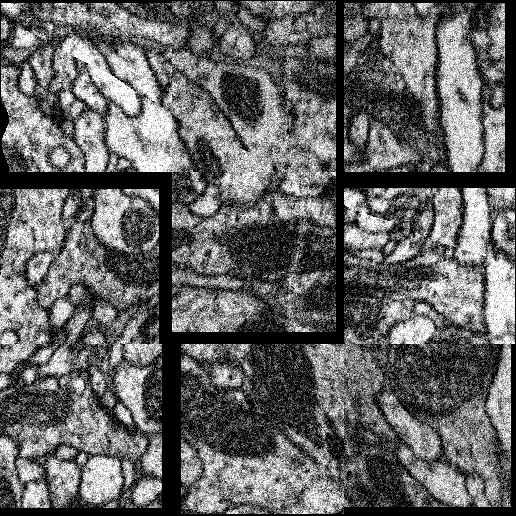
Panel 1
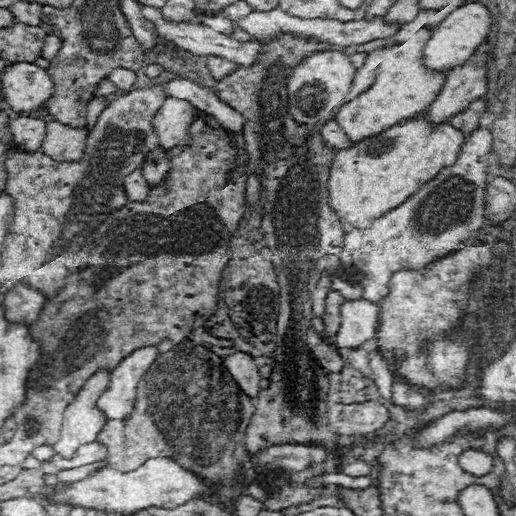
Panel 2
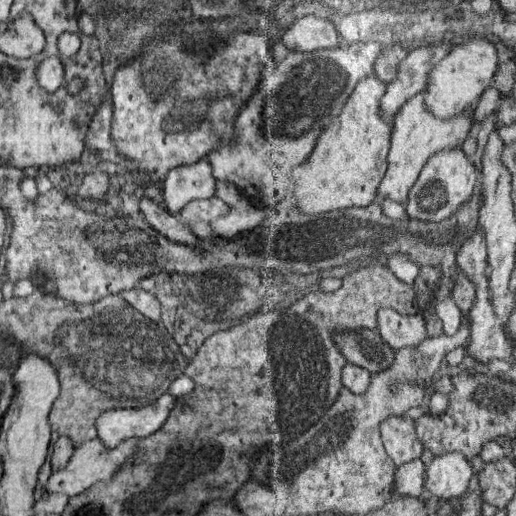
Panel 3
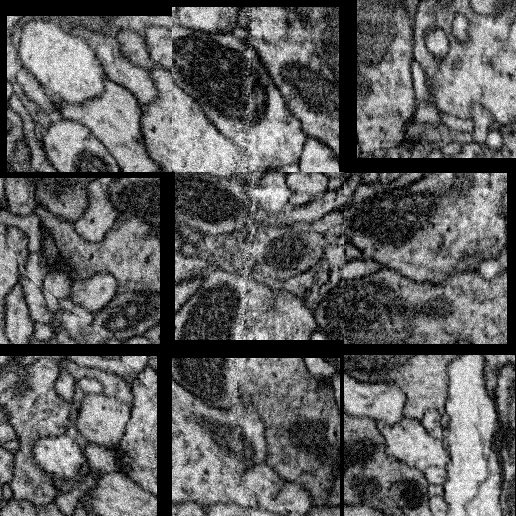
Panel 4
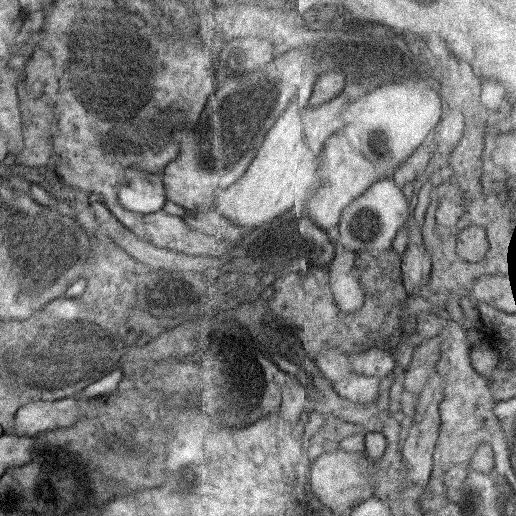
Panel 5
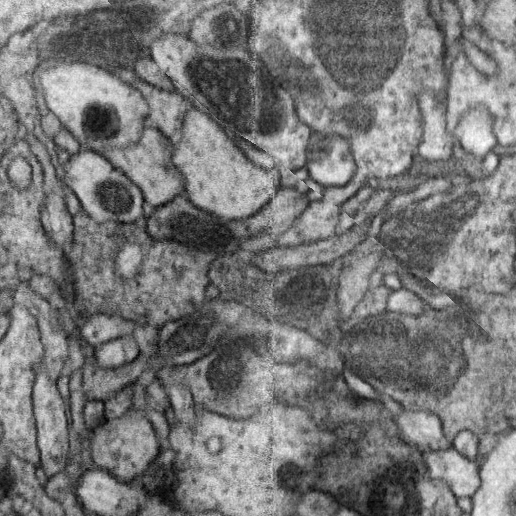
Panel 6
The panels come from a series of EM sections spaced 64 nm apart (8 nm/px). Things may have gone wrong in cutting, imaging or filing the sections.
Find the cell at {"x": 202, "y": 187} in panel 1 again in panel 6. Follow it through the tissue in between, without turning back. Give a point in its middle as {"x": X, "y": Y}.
{"x": 149, "y": 163}

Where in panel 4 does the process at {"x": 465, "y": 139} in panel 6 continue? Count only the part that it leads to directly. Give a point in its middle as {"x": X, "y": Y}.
{"x": 482, "y": 119}

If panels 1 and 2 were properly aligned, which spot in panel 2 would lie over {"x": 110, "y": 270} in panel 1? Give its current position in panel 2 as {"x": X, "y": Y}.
{"x": 267, "y": 75}

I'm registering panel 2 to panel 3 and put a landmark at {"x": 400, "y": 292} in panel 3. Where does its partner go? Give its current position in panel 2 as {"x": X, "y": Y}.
{"x": 215, "y": 131}

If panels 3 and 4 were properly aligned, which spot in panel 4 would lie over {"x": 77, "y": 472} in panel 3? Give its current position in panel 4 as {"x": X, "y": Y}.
{"x": 415, "y": 446}

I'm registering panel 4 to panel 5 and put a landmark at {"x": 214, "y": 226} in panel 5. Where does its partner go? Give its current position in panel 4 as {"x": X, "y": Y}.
{"x": 257, "y": 178}

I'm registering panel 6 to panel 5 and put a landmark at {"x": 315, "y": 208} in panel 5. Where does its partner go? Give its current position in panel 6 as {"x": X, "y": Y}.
{"x": 170, "y": 187}

